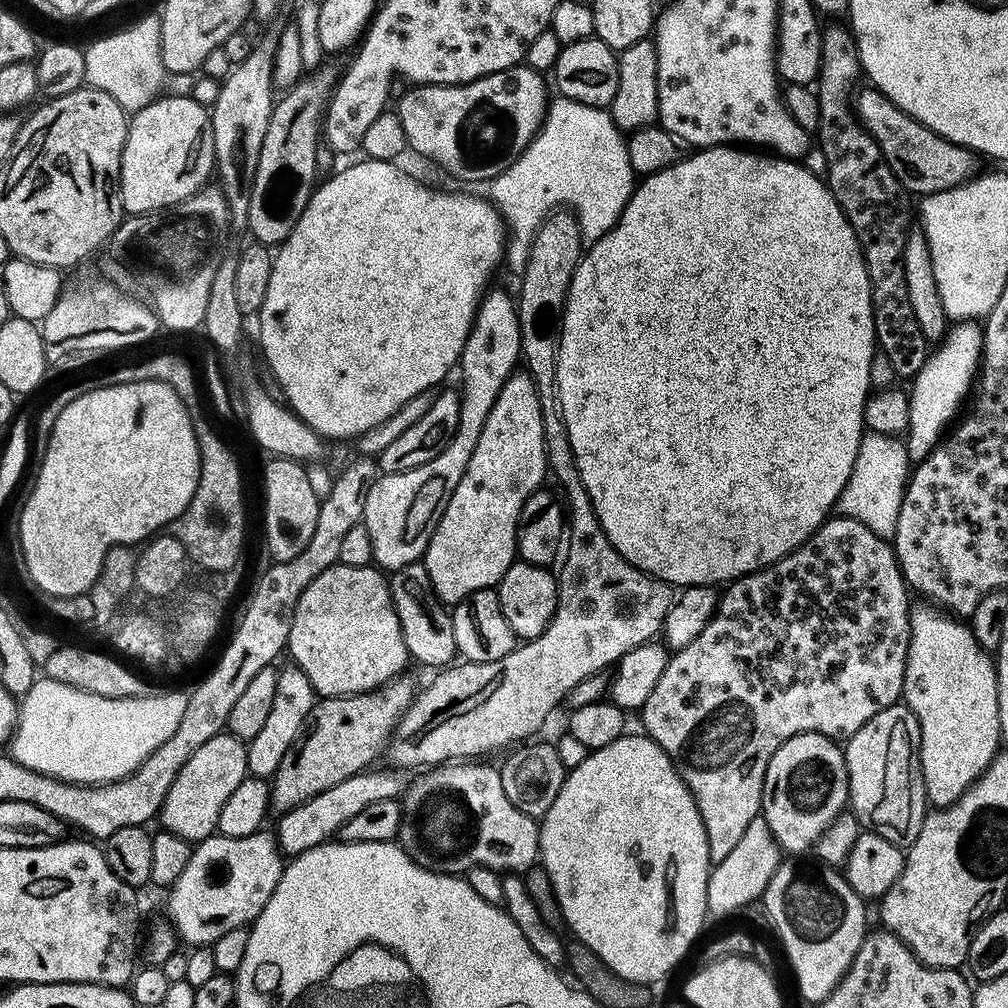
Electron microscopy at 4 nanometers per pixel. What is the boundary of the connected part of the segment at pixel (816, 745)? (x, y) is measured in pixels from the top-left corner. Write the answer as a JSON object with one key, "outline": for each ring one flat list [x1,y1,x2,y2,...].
{"outline":[[803,732,778,746,766,766,760,810,766,826,785,853,804,852,811,844,813,847,847,804,844,750,833,737,823,736,821,732]]}

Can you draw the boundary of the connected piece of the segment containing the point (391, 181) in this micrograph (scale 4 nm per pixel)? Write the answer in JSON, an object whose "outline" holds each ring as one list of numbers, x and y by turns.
{"outline":[[367,158,361,159,361,164,352,164,349,168,341,170,337,176,332,176,328,181,321,183,319,187,313,191,312,197,308,200,306,210,302,210,302,214,298,218,298,222,294,226,294,230,288,235,287,240,275,249,272,257,272,269,270,270,269,286,266,287,265,301,258,313,260,319,260,348,264,351,264,356,268,359,268,368,271,375,274,377,279,391,284,391,283,399,286,401,287,407,296,413,305,423,309,425,317,433,317,435,332,440,348,440,362,435,366,430,370,430,374,426,378,426,382,422,386,422,386,418,390,418,398,410,402,410,402,406,406,406,406,402,410,402,410,398,414,398,423,392,432,392,448,376,448,371,455,369,460,363,460,356,464,352,466,346,466,338,472,329,472,323,476,317,476,310,480,307,480,301,484,298,484,293,489,291,490,285,493,283,492,275,496,272,496,267,501,267,502,261,506,256,506,225,504,217,500,211,496,209,495,204,491,199,480,196,467,196,464,192,431,192,424,184,419,184,414,177,408,172,403,172,402,169,396,168,395,163,387,160,370,160]]}

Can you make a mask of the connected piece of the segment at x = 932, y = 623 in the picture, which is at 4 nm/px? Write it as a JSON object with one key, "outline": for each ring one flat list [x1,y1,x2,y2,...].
{"outline":[[928,602,920,604,911,609,908,614,908,625,910,634,908,635,908,653,906,654,906,670,904,671,904,695,903,703,916,715,920,722,920,769,924,779,924,794,929,805,936,808,947,808,949,804,955,802,959,796,966,791,976,779,978,779,990,762,996,757,997,752,1002,748,1002,737,1000,734,1000,715,998,714,998,682,996,681,996,662,989,653,974,638,971,627,963,619,953,618,947,611,933,606]]}

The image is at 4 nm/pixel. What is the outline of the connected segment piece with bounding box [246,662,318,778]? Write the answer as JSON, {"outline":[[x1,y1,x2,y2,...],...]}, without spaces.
{"outline":[[288,662,288,665,277,671,278,686,274,690,274,704,270,706,270,714,262,725,262,730,254,739,247,741,248,749,248,770,253,776,271,778,275,776,278,766,282,766,282,758,286,758,286,750,300,739,306,728,306,721,311,717,312,706,318,697,310,678,295,663]]}

